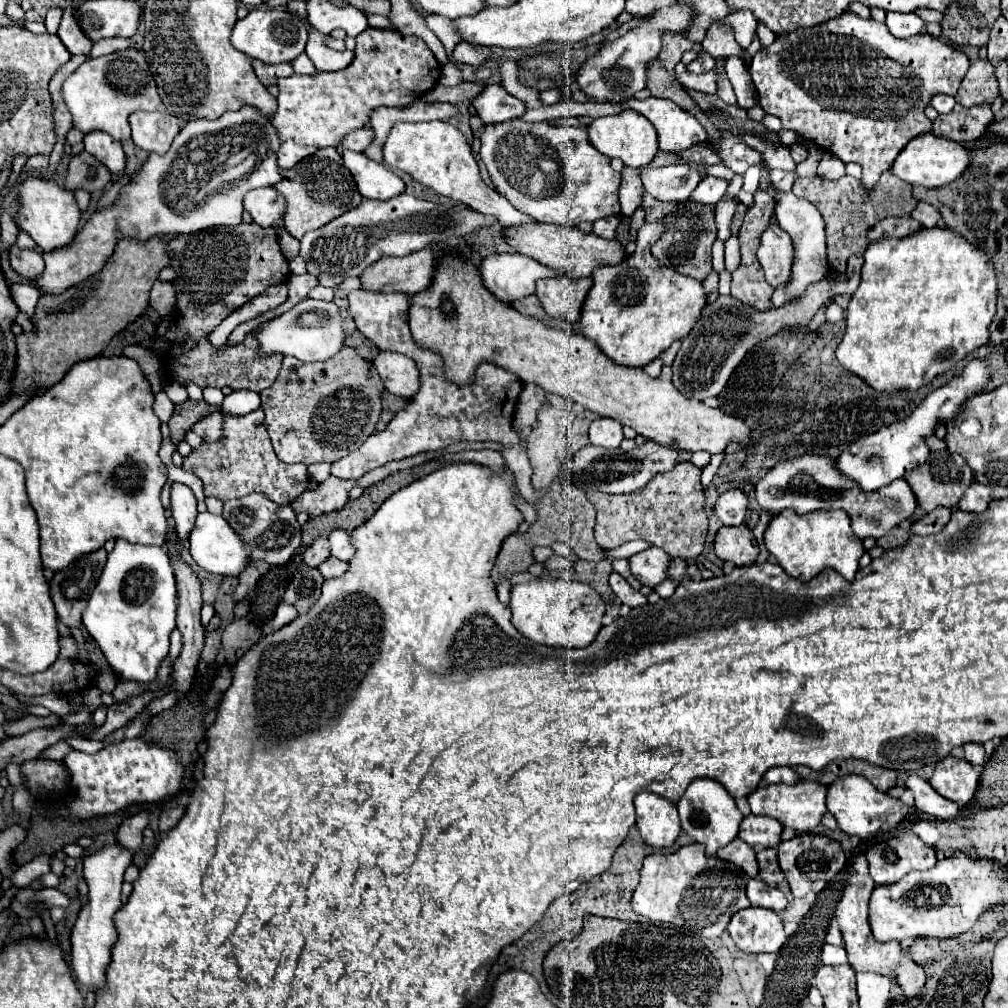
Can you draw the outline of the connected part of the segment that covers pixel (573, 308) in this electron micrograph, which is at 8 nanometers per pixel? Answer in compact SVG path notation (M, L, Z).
M569 276L537 280L537 298L549 316L559 316L569 322L581 318L581 306L591 288L591 278L573 280Z

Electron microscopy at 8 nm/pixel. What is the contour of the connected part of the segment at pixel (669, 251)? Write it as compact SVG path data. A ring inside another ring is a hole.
M643 194L641 208L645 210L645 222L659 222L661 218L665 218L669 214L677 216L677 220L673 224L669 224L669 228L651 246L653 256L663 264L673 266L677 272L681 272L685 276L705 280L705 276L711 272L711 244L717 240L715 208L709 204L693 202L693 200L661 202L661 200L655 200L651 194Z

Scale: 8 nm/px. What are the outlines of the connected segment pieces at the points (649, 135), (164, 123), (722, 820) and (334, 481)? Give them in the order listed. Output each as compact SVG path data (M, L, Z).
M623 110L613 116L595 118L593 124L589 126L589 142L601 154L605 154L609 158L621 158L623 164L631 166L631 168L645 168L659 150L657 130L653 128L653 124L645 116L641 116L635 110Z
M137 110L129 116L129 124L133 130L133 142L139 148L157 154L165 154L177 132L181 130L181 120L161 110L155 112Z
M697 778L689 784L683 798L677 802L677 810L681 816L681 828L699 844L705 846L707 856L715 856L719 848L735 840L739 832L739 824L743 820L743 814L735 806L735 798L725 792L723 784L709 780L709 778Z
M329 476L315 490L305 490L301 496L297 496L291 508L295 512L305 512L309 516L319 516L325 512L341 510L345 502L349 500L349 490L353 486L357 486L355 480L341 480L341 478Z

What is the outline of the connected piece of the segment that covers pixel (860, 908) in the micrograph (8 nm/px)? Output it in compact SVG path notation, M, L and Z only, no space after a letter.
M855 874L847 882L847 886L843 890L843 896L841 896L841 900L837 904L837 910L835 910L835 918L839 922L843 942L845 942L845 950L847 950L847 956L849 956L849 964L855 972L877 972L877 974L883 974L883 976L895 976L899 986L903 988L905 996L913 998L925 986L925 972L919 964L915 964L911 960L909 952L905 952L899 946L899 942L877 942L873 938L871 928L869 928L869 920L867 920L867 906L869 906L869 896L871 896L873 888L875 888L875 884L873 884L871 876Z

